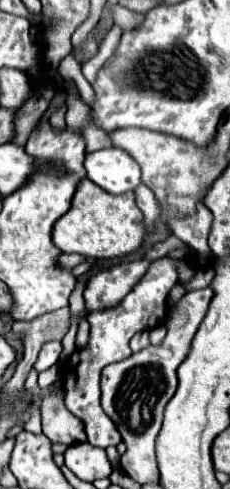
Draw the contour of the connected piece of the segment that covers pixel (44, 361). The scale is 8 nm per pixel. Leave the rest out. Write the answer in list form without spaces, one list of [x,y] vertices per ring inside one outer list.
[[[48,342],[48,344],[44,344],[44,346],[42,346],[42,350],[40,350],[40,356],[38,356],[36,364],[34,364],[34,370],[36,370],[36,372],[48,370],[52,364],[56,364],[56,362],[58,362],[60,352],[62,352],[60,342]]]

